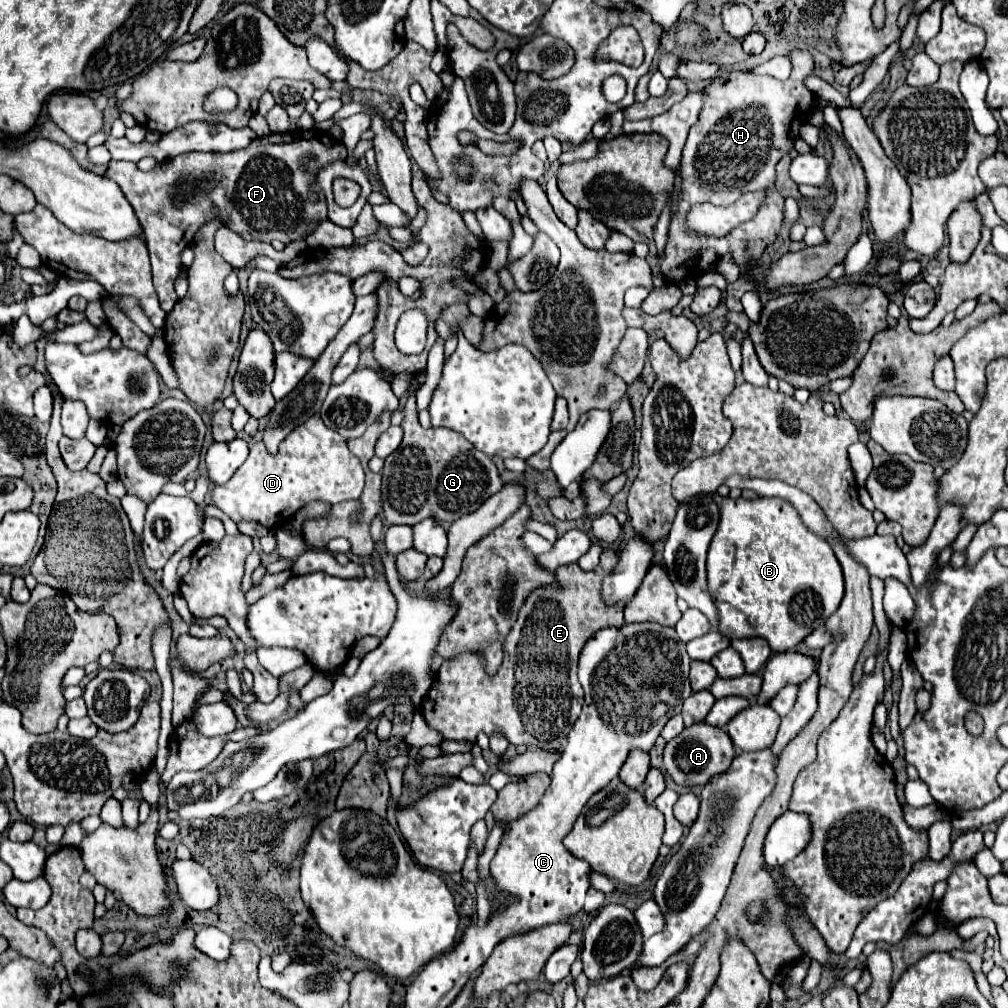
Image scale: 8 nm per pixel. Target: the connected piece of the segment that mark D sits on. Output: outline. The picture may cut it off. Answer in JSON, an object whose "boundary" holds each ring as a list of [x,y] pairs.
{"boundary":[[[315,413],[281,441],[275,455],[267,451],[263,441],[253,441],[247,461],[227,485],[211,489],[211,505],[219,507],[235,523],[255,521],[267,529],[281,529],[307,501],[319,499],[335,505],[347,499],[359,499],[363,483],[363,467],[357,457],[351,457],[345,439],[333,429],[327,429],[319,413]]]}

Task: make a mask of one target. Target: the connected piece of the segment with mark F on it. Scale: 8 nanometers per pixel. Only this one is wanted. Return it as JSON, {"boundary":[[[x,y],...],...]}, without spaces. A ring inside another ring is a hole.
{"boundary":[[[299,129],[299,131],[287,133],[287,135],[273,133],[269,137],[253,141],[253,145],[249,145],[249,149],[239,149],[239,151],[229,151],[229,153],[199,153],[199,151],[181,153],[169,161],[159,163],[155,169],[151,169],[147,173],[139,171],[139,167],[131,161],[113,161],[111,159],[105,177],[115,181],[123,189],[127,201],[133,205],[133,209],[137,211],[137,217],[141,217],[141,223],[145,225],[147,249],[151,255],[151,269],[153,269],[153,285],[159,295],[161,309],[165,313],[169,313],[173,309],[173,305],[177,303],[173,283],[177,279],[177,273],[181,271],[179,253],[185,245],[192,246],[197,229],[209,221],[215,205],[219,207],[219,213],[225,219],[225,225],[229,229],[233,229],[235,233],[239,233],[243,239],[249,239],[249,241],[257,239],[257,241],[265,241],[265,243],[279,239],[285,245],[291,241],[297,241],[297,239],[305,239],[307,235],[311,235],[317,229],[317,225],[321,221],[327,219],[325,197],[323,197],[321,189],[315,185],[314,176],[327,163],[345,159],[345,157],[347,157],[347,147],[341,141],[335,141],[333,137],[329,139],[321,131],[317,131],[317,135],[315,135],[313,129],[311,131]],[[304,155],[314,155],[314,158],[307,165],[301,165]],[[183,181],[187,183],[189,195],[193,195],[193,197],[187,197],[183,201],[183,205],[177,205],[175,187]],[[313,191],[317,193],[317,201],[311,201]]]}

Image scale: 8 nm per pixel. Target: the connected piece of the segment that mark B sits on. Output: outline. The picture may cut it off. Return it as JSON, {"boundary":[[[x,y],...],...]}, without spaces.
{"boundary":[[[713,497],[713,501],[719,507],[721,519],[707,555],[707,581],[709,593],[719,609],[719,631],[729,639],[763,637],[773,651],[793,649],[813,629],[825,625],[843,599],[843,573],[831,545],[825,545],[825,541],[809,533],[787,501],[773,497]]]}

